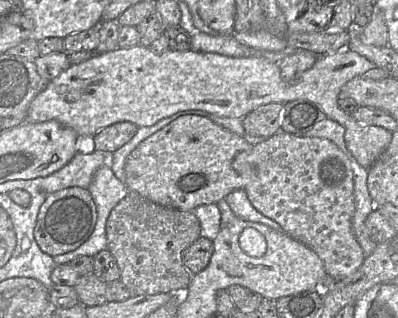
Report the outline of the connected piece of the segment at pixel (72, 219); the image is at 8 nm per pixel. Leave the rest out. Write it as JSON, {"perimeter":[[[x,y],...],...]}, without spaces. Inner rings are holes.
{"perimeter":[[[68,187],[49,194],[39,209],[34,237],[40,249],[51,255],[75,250],[91,236],[97,222],[97,206],[87,188]]]}

